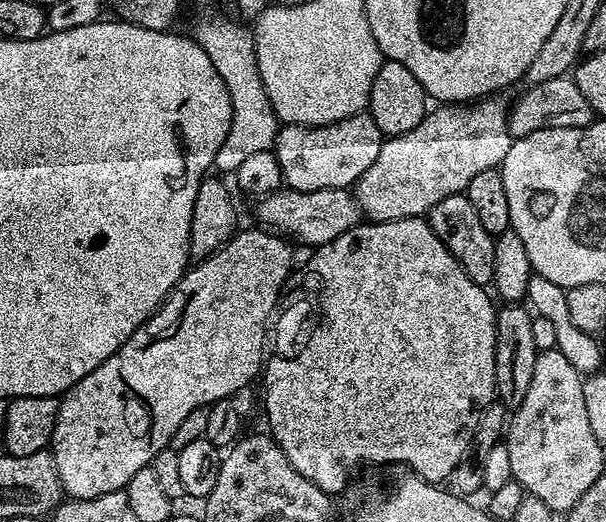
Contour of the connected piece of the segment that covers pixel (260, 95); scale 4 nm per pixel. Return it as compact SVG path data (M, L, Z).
M209 18L195 31L195 37L203 52L211 56L211 64L215 64L215 72L219 72L223 84L227 84L227 96L231 96L231 128L213 165L222 170L222 175L232 175L251 155L274 149L279 129L275 108L271 106L267 88L263 88L263 76L259 76L253 31L248 25L240 26L225 18Z

